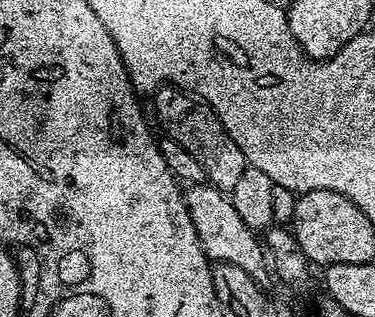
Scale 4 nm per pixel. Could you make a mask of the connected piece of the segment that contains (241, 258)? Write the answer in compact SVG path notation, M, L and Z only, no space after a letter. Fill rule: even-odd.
M192 184L183 191L184 203L188 206L190 220L194 220L194 228L198 232L198 240L204 249L209 263L225 262L242 268L262 288L267 287L270 278L270 262L264 259L265 247L258 239L257 231L246 228L238 211L234 209L231 197L225 191L217 190L207 184Z

